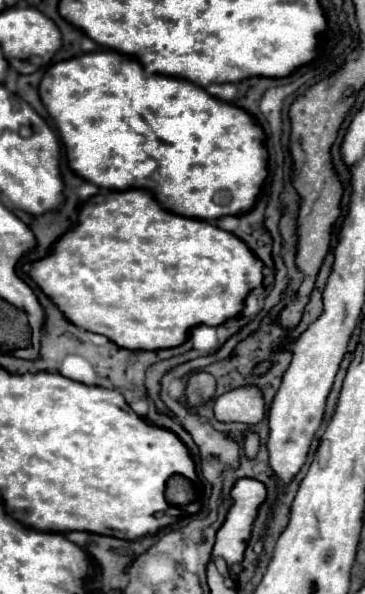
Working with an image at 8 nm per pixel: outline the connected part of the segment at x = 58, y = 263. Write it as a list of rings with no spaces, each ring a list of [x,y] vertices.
[[[129,189],[129,191],[103,191],[95,197],[91,197],[83,209],[79,211],[79,225],[71,231],[67,231],[55,245],[51,255],[47,255],[41,261],[29,263],[25,267],[29,271],[29,275],[35,279],[35,283],[41,287],[41,291],[45,295],[51,297],[51,301],[65,313],[65,317],[77,325],[83,327],[87,331],[93,333],[103,333],[107,335],[113,343],[117,343],[119,347],[125,349],[133,349],[133,351],[157,351],[157,349],[171,349],[171,347],[179,347],[183,345],[191,331],[199,325],[209,325],[209,327],[219,327],[225,321],[237,317],[243,307],[245,307],[245,297],[251,293],[251,289],[261,287],[263,285],[263,261],[233,233],[219,229],[217,225],[209,223],[209,221],[201,221],[201,219],[189,219],[183,215],[175,215],[167,209],[161,207],[161,203],[155,199],[153,191],[147,189]]]

